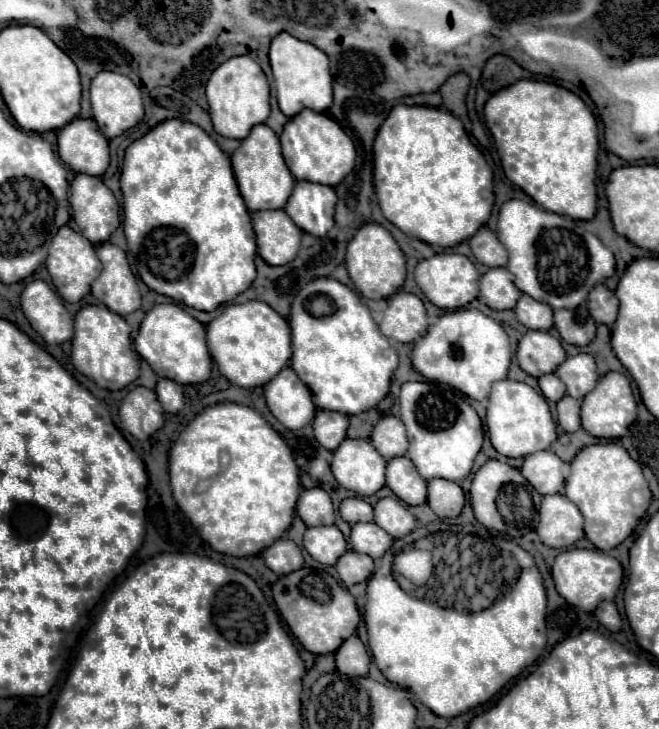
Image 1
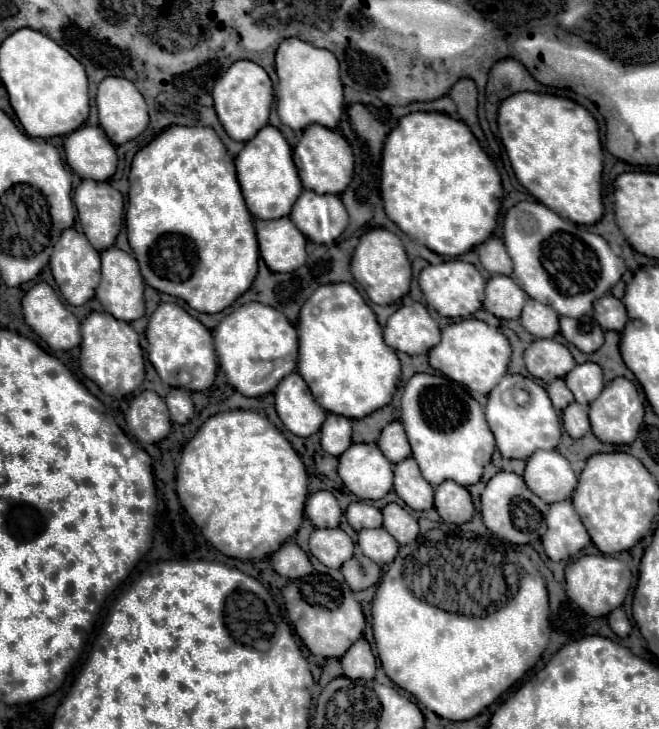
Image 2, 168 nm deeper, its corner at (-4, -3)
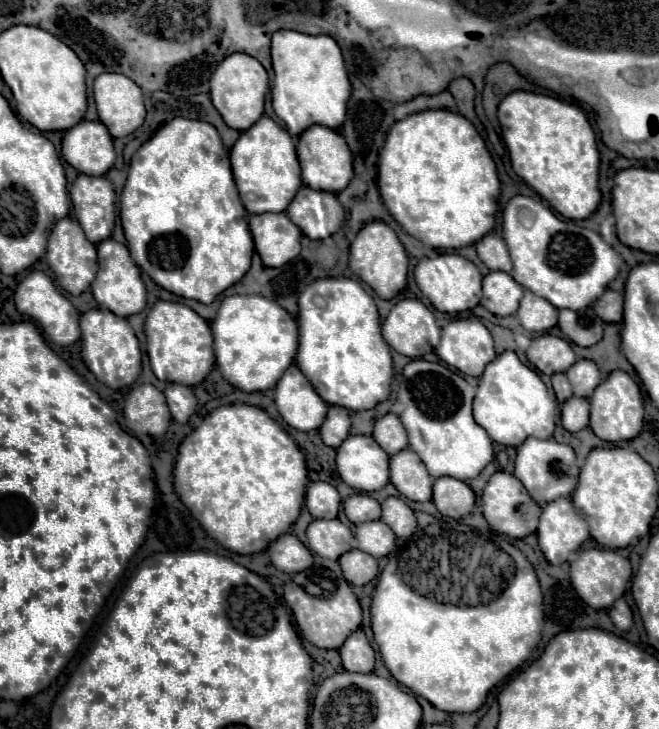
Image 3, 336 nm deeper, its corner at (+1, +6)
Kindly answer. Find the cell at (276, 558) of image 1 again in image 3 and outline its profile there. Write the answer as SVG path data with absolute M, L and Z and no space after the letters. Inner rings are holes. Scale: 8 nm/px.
M286 533L286 535L278 537L278 541L270 543L268 555L276 569L290 573L290 575L312 567L312 553L292 533Z

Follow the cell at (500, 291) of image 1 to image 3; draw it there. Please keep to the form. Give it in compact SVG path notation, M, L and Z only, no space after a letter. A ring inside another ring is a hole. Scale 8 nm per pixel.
M492 271L484 277L480 305L484 305L490 313L500 317L514 315L518 311L520 299L522 299L522 285L518 285L508 273Z

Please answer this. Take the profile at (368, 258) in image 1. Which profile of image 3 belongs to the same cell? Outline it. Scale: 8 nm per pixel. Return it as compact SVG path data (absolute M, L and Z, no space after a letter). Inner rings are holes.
M382 221L366 223L350 245L350 269L382 299L394 299L404 287L408 277L408 255L396 233Z

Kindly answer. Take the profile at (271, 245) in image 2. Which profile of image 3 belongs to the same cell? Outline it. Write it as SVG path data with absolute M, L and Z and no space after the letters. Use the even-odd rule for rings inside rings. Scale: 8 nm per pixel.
M262 213L250 217L254 247L266 267L282 267L300 253L300 229L286 213Z

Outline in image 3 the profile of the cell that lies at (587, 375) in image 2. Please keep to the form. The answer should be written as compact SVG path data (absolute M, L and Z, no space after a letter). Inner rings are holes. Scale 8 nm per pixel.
M578 359L566 371L566 377L568 377L568 381L570 381L572 389L574 389L574 395L578 395L578 397L590 397L594 393L594 389L602 381L596 363L588 361L588 359Z

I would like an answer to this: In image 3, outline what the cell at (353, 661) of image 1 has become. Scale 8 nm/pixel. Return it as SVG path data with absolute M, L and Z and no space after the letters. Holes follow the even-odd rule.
M362 629L354 631L340 647L342 665L346 671L372 673L374 671L374 649L370 647Z

